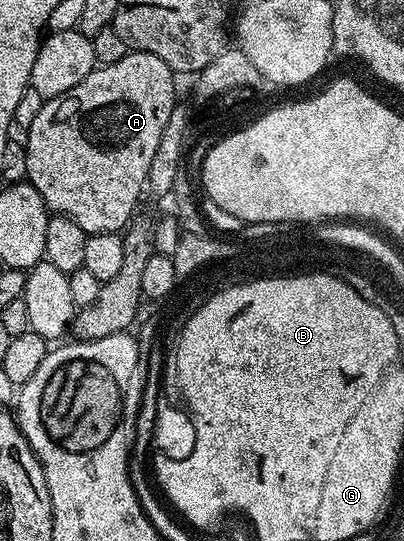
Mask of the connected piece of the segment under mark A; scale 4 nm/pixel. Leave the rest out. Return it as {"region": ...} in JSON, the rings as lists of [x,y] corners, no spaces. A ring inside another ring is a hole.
{"region":[[[132,50],[122,62],[97,66],[74,90],[66,90],[66,94],[39,105],[41,108],[28,128],[24,168],[28,171],[27,183],[42,194],[48,209],[57,216],[78,222],[89,234],[127,229],[140,200],[140,191],[145,191],[154,150],[158,150],[162,142],[162,130],[166,130],[170,114],[178,107],[176,80],[162,58]]]}

